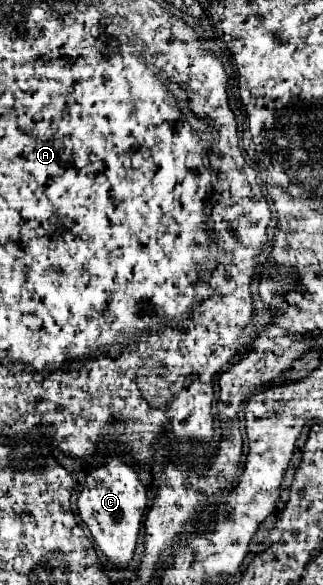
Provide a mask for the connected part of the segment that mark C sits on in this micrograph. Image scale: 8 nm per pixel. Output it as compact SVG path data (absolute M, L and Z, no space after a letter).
M116 455L108 457L106 465L98 467L86 477L86 485L78 497L78 513L98 551L102 551L102 555L108 557L116 569L124 569L132 561L146 507L146 487L138 479L138 473Z

